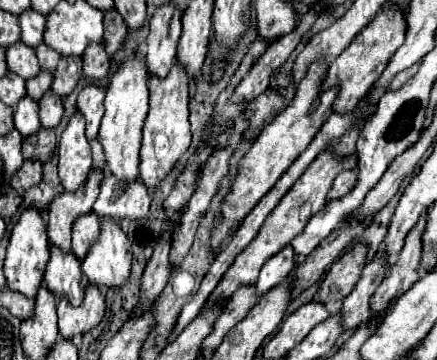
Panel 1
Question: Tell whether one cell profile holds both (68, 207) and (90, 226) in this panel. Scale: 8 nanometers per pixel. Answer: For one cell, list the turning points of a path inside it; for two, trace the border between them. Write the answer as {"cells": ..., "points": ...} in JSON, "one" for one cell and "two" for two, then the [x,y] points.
{"cells":"two","points":[[71,251],[70,245],[72,245],[73,224],[76,223],[76,221],[80,219],[80,217],[89,215],[93,211]]}

